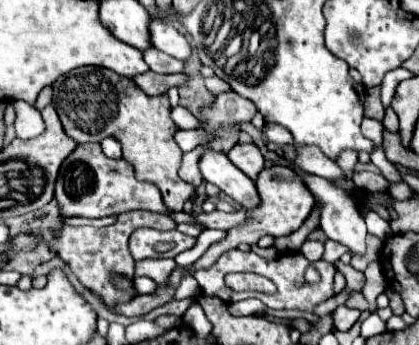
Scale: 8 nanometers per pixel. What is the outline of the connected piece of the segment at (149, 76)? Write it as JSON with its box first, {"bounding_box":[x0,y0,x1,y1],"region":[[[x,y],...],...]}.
{"bounding_box":[133,72,189,96],"region":[[[145,72],[145,74],[139,74],[137,78],[133,78],[135,84],[147,94],[147,96],[159,96],[159,94],[167,94],[167,90],[171,86],[181,86],[183,82],[189,80],[189,76],[185,76],[183,73],[163,75],[157,74],[157,72]]]}

